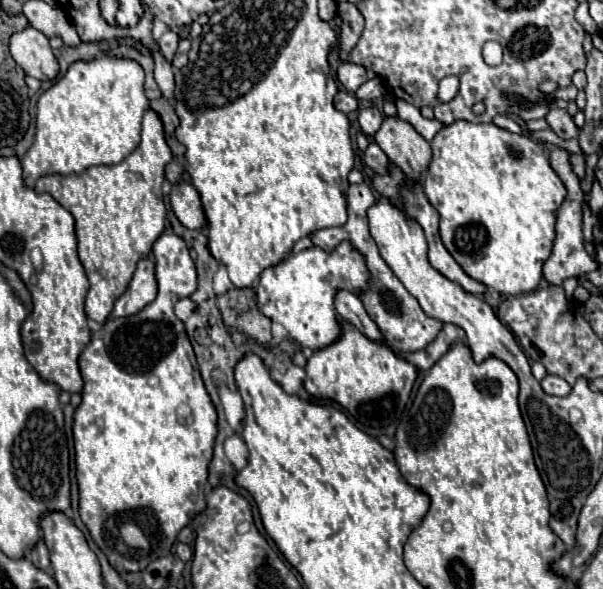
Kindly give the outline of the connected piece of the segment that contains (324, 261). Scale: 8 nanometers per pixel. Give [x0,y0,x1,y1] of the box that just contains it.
[256,243,370,351]

